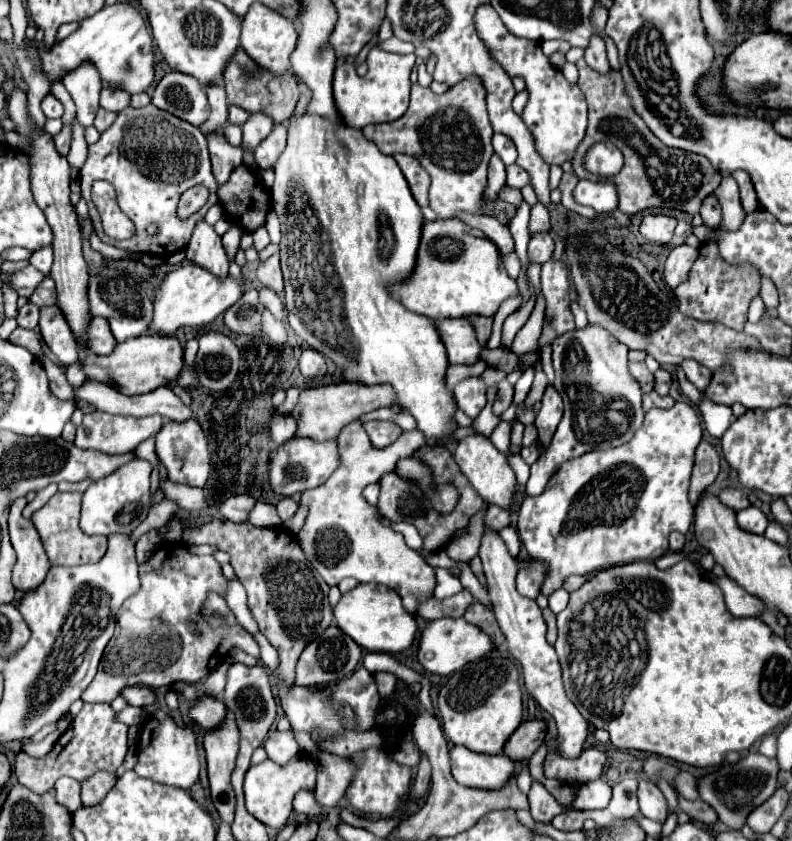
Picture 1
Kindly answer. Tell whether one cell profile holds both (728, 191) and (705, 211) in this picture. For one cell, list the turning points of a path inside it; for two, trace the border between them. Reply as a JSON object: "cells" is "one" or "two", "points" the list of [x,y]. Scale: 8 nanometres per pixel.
{"cells":"two","points":[[714,193],[717,194],[717,197],[720,201],[720,206],[722,207],[723,226],[721,227],[721,229]]}

